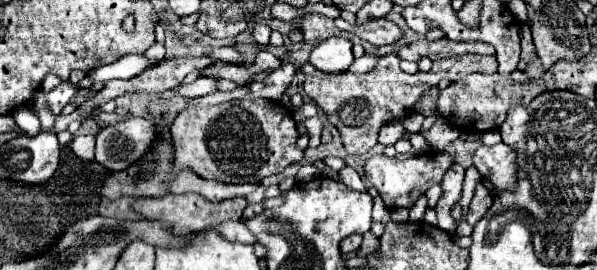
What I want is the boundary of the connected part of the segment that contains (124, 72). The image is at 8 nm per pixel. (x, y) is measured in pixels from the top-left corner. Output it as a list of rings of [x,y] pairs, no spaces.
[[[128,54],[128,56],[122,56],[120,60],[116,60],[114,64],[92,70],[88,74],[88,80],[92,82],[92,86],[106,84],[108,80],[114,80],[114,78],[126,80],[126,78],[138,76],[148,66],[152,66],[152,62],[148,58],[144,58],[144,54]]]

